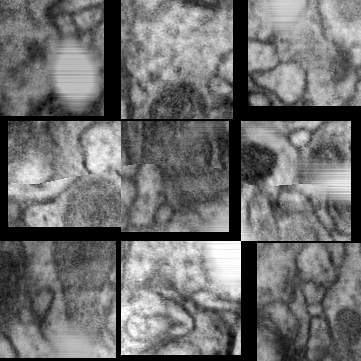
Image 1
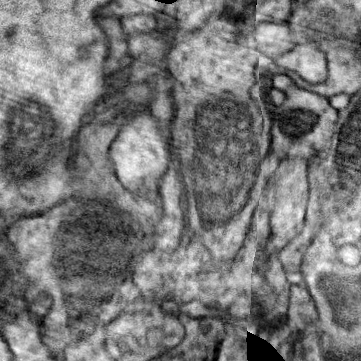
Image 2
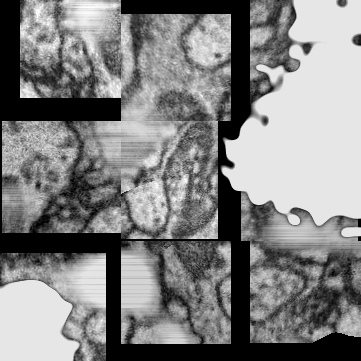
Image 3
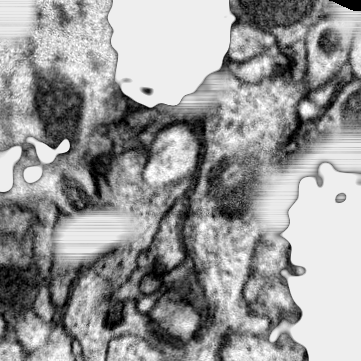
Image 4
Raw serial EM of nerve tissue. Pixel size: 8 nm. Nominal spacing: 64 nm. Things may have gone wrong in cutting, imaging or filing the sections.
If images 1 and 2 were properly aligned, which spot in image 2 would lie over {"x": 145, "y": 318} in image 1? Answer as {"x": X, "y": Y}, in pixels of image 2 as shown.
{"x": 145, "y": 332}

